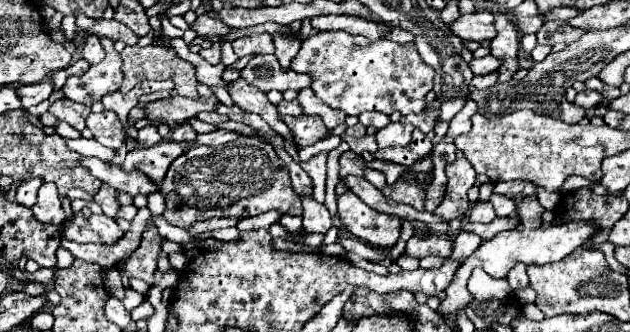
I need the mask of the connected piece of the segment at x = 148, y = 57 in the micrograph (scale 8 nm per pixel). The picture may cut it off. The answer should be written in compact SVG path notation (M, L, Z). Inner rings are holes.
M148 45L148 47L126 47L122 53L124 61L124 83L120 87L122 93L132 91L142 79L172 79L176 83L178 95L186 95L190 99L198 99L194 67L180 59L172 49L164 45Z

